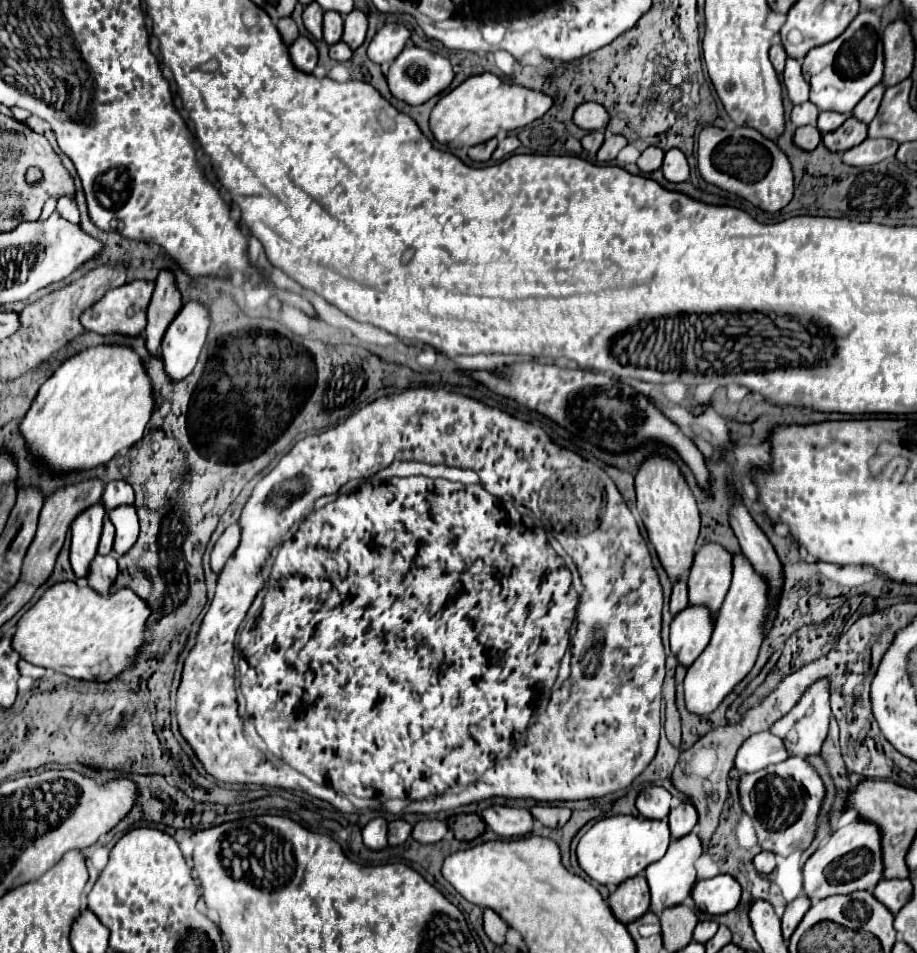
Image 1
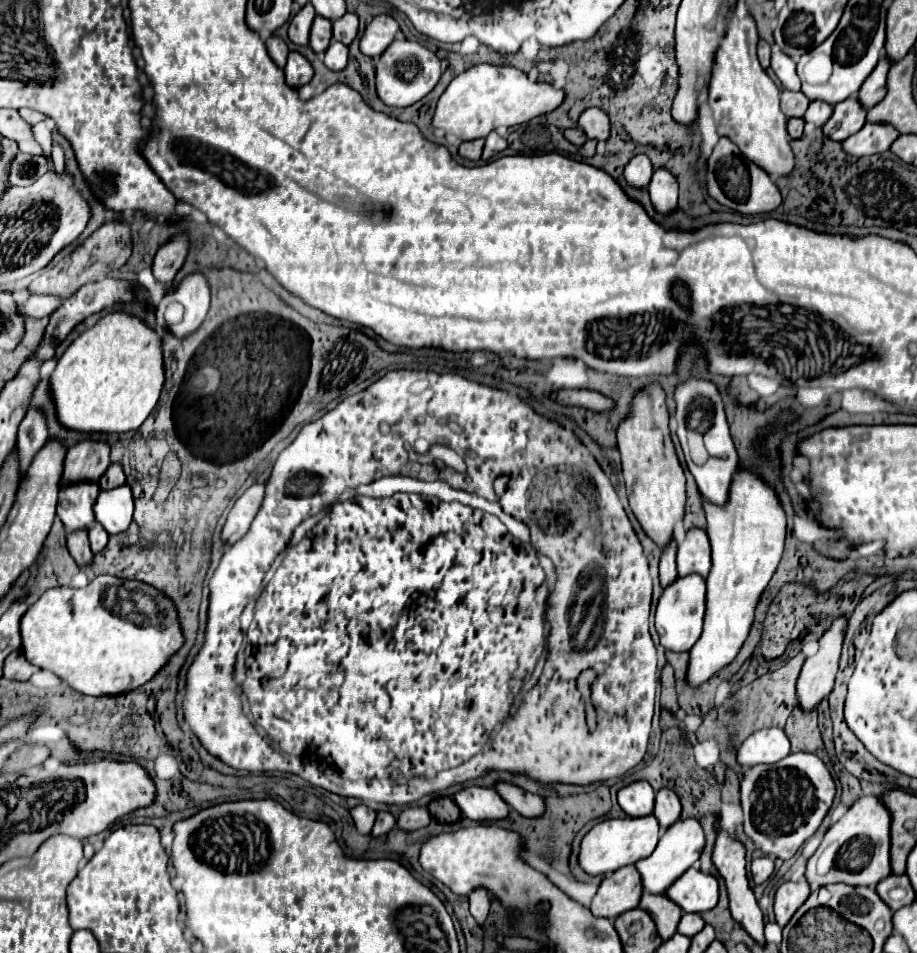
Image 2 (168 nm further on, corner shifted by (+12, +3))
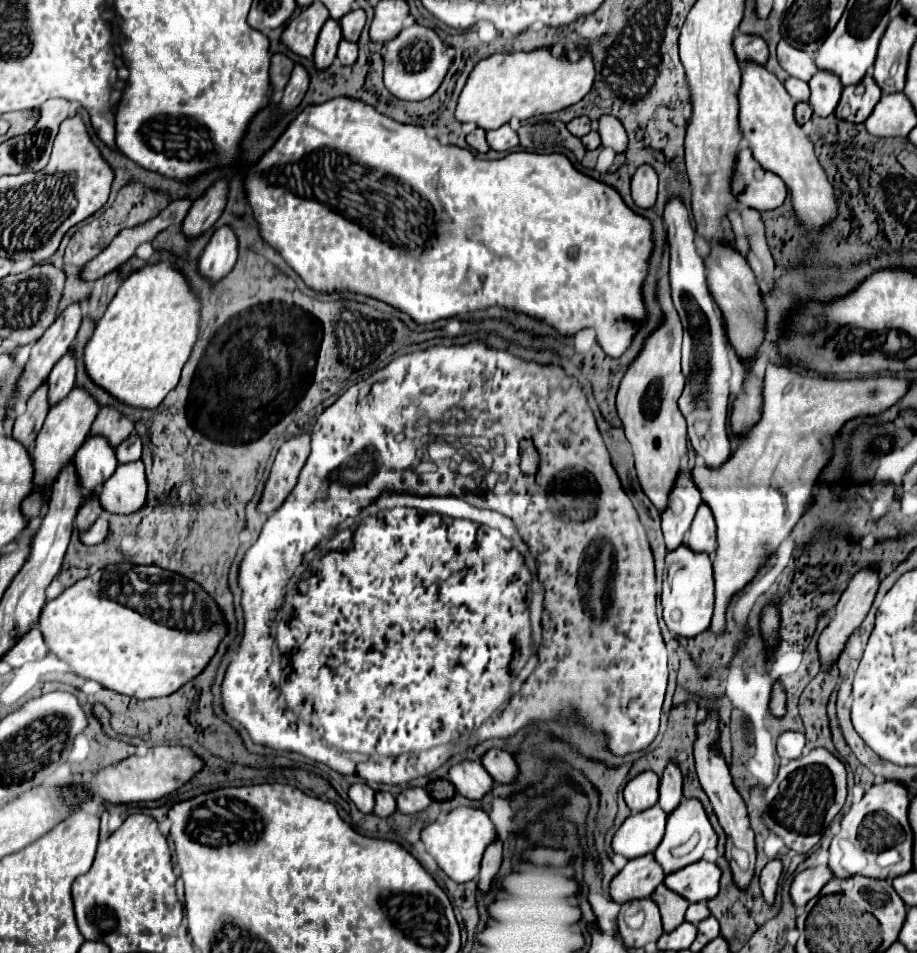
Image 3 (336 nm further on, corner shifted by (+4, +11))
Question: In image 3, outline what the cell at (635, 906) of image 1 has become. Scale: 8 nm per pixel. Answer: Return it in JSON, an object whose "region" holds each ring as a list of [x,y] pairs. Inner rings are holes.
{"region":[[[652,854],[628,860],[628,864],[610,882],[610,898],[616,904],[648,898],[662,880],[664,872]]]}

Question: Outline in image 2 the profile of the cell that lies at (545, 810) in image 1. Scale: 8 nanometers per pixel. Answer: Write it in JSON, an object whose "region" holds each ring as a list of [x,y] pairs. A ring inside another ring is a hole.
{"region":[[[496,782],[494,784],[494,790],[502,796],[502,800],[514,808],[516,812],[520,812],[522,816],[540,816],[540,812],[544,812],[544,800],[542,796],[536,796],[536,794],[530,794],[510,782]]]}

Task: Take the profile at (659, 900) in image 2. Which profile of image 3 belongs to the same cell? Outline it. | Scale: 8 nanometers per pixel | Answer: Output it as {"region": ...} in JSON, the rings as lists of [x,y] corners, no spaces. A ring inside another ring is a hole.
{"region":[[[660,884],[652,892],[652,900],[660,908],[664,932],[672,932],[672,930],[676,930],[684,922],[684,912],[686,912],[686,908],[688,908],[690,902],[684,900],[680,894],[676,894],[670,888],[666,888],[664,884]]]}

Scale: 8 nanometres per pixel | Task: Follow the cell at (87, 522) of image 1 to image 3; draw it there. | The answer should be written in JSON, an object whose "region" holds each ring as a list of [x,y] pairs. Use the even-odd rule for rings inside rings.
{"region":[[[98,436],[88,438],[74,456],[76,476],[80,478],[80,488],[86,494],[96,492],[96,488],[102,486],[104,480],[108,480],[108,476],[112,476],[116,466],[118,462],[114,450],[108,446],[104,438]]]}

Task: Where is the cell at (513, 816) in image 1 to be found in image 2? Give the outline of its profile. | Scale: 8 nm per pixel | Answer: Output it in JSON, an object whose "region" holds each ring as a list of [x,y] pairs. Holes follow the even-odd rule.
{"region":[[[468,786],[456,792],[454,802],[458,804],[464,816],[476,822],[500,820],[510,810],[494,788],[484,788],[484,786]]]}

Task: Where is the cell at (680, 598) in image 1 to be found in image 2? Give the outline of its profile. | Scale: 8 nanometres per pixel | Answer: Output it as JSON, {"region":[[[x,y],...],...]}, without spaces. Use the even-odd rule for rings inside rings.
{"region":[[[670,540],[668,546],[662,550],[662,558],[660,558],[660,584],[662,588],[666,588],[676,576],[676,550],[678,550],[678,544],[676,540]]]}

